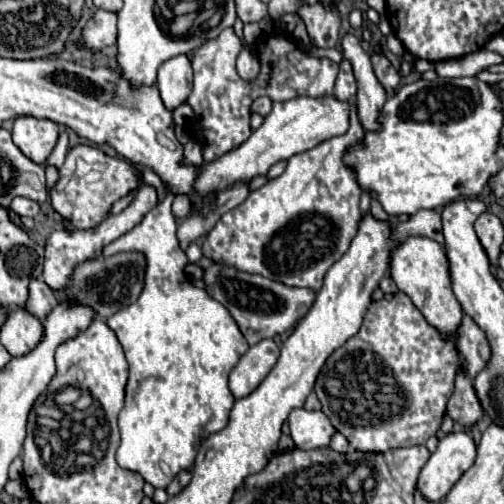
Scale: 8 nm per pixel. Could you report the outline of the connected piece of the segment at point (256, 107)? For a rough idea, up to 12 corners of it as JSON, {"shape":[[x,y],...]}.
{"shape":[[257,97],[251,113],[267,115],[271,111],[269,97]]}

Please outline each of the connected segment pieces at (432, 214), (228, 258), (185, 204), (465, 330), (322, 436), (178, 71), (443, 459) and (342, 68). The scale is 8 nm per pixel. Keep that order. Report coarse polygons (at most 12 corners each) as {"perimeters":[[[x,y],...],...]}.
{"perimeters":[[[421,209],[395,227],[393,239],[423,235],[443,245],[441,215]],[[293,155],[201,245],[211,261],[317,293],[357,233],[343,157]],[[177,195],[173,201],[173,215],[187,217],[191,203],[185,195]],[[467,315],[457,349],[475,377],[491,359],[485,333]],[[293,409],[289,427],[303,451],[327,447],[335,427],[323,411]],[[185,55],[159,69],[157,87],[169,111],[191,95],[193,71]],[[445,435],[419,473],[425,501],[443,501],[473,465],[475,441]],[[347,59],[339,63],[337,99],[355,99],[357,79]]]}

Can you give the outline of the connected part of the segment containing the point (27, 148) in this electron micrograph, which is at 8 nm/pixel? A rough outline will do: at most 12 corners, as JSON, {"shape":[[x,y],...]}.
{"shape":[[17,117],[15,145],[45,165],[59,129],[49,119]]}

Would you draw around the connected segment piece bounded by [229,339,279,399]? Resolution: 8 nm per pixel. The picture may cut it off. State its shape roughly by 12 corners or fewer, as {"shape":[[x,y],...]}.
{"shape":[[263,339],[229,375],[235,399],[247,397],[273,369],[279,347]]}

